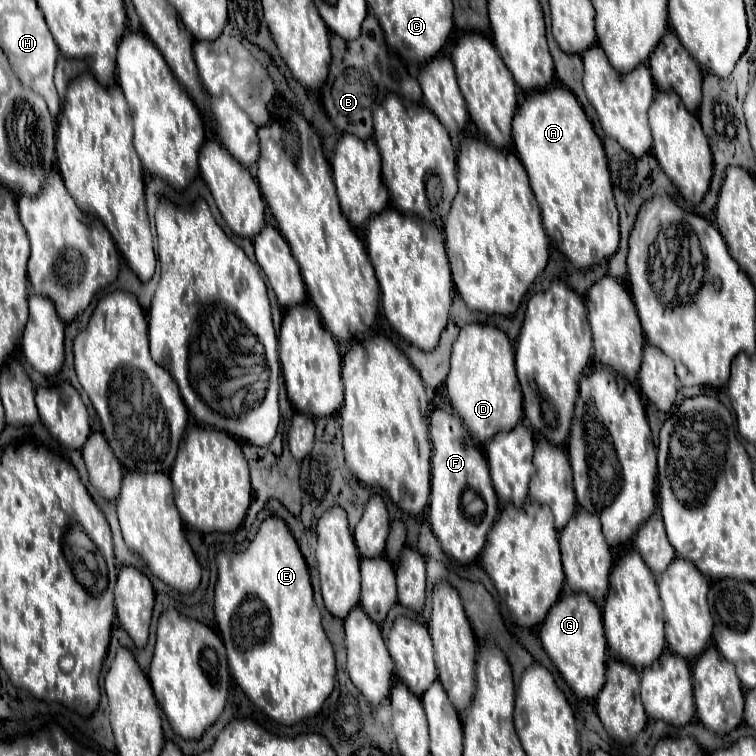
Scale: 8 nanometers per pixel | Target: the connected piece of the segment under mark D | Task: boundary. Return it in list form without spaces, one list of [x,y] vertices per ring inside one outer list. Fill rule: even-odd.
[[[468,324],[460,330],[452,348],[446,396],[478,444],[488,442],[494,432],[514,428],[522,420],[522,390],[514,372],[514,348],[504,330],[486,324]]]

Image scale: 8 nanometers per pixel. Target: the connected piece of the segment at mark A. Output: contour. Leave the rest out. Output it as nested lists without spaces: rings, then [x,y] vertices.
[[[550,86],[526,96],[512,122],[514,148],[530,176],[532,192],[540,204],[544,228],[551,244],[564,252],[574,268],[588,268],[612,256],[618,248],[618,210],[612,196],[612,182],[602,140],[592,128],[582,104],[566,86]]]

